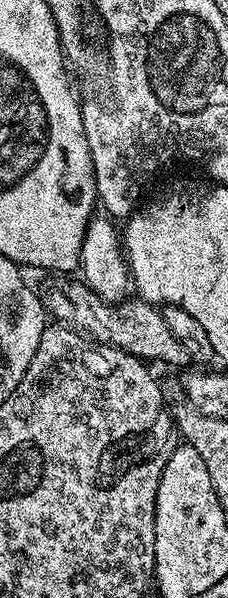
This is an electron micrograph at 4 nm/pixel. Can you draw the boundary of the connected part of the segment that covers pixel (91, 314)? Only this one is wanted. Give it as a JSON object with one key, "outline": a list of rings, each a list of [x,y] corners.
{"outline":[[[63,274],[44,276],[47,277],[43,280],[43,288],[41,287],[43,307],[58,323],[74,328],[76,332],[82,332],[96,344],[110,344],[132,352],[147,362],[183,356],[182,346],[173,338],[162,311],[156,305],[138,298],[127,298],[108,306],[103,297],[88,288],[82,279],[68,278]]]}

